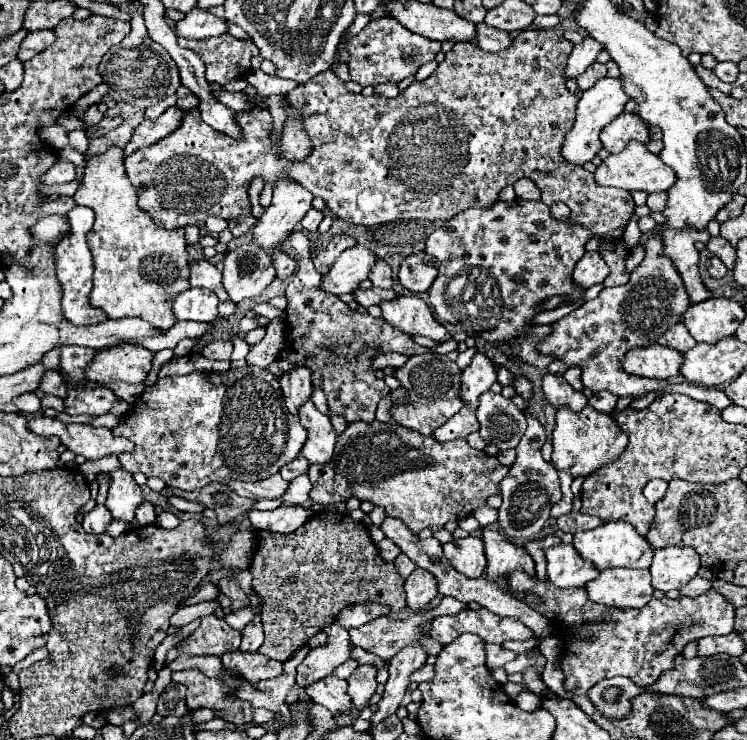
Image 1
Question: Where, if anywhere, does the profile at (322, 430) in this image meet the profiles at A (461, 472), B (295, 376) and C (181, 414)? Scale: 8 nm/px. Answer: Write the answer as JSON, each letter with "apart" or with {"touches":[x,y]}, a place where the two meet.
{"A":{"touches":[331,457]},"B":{"touches":[301,405]},"C":{"touches":[306,433]}}

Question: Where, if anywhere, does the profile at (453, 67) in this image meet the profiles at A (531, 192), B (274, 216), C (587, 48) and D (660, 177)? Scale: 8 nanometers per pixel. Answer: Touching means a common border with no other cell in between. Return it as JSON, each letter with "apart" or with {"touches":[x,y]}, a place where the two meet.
{"A":{"touches":[533,182]},"B":{"touches":[297,184]},"C":{"touches":[566,63]},"D":{"touches":[608,186]}}

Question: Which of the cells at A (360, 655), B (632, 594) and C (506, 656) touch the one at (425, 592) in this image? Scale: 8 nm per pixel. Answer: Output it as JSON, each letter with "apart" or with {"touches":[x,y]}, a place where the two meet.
{"A":"apart","B":"apart","C":"apart"}

